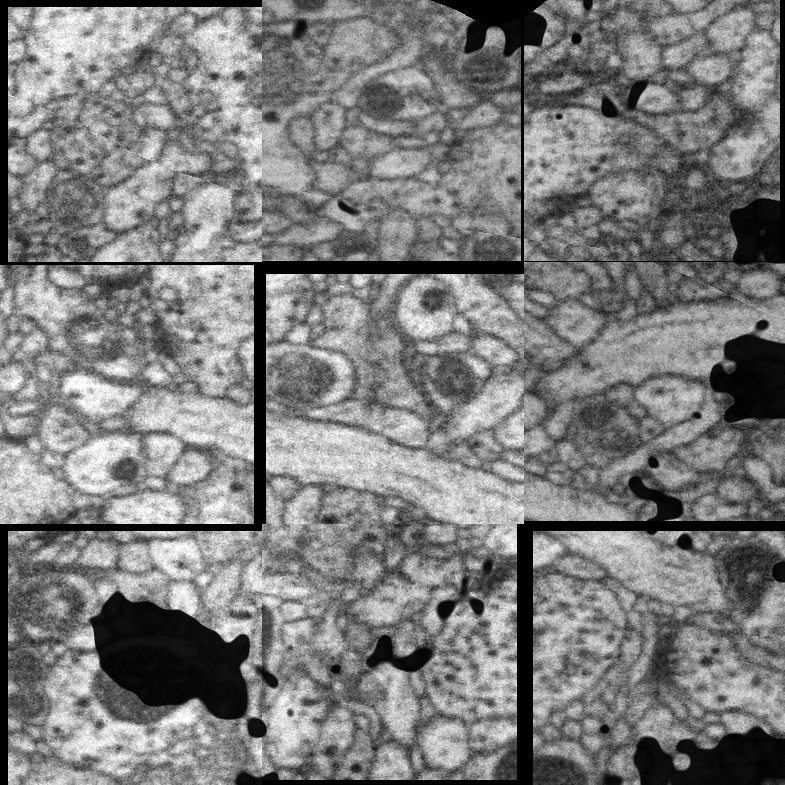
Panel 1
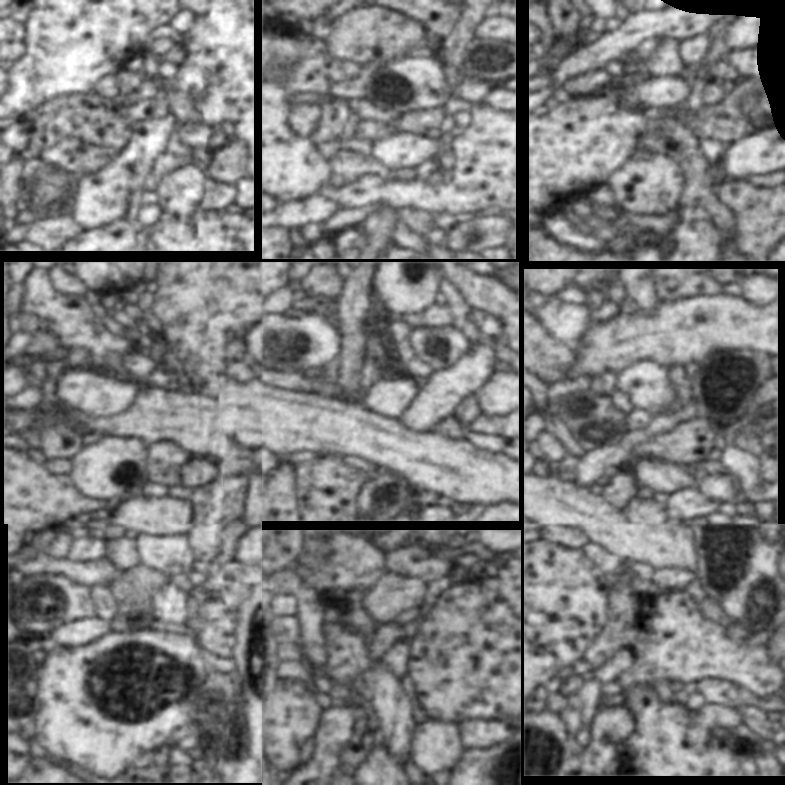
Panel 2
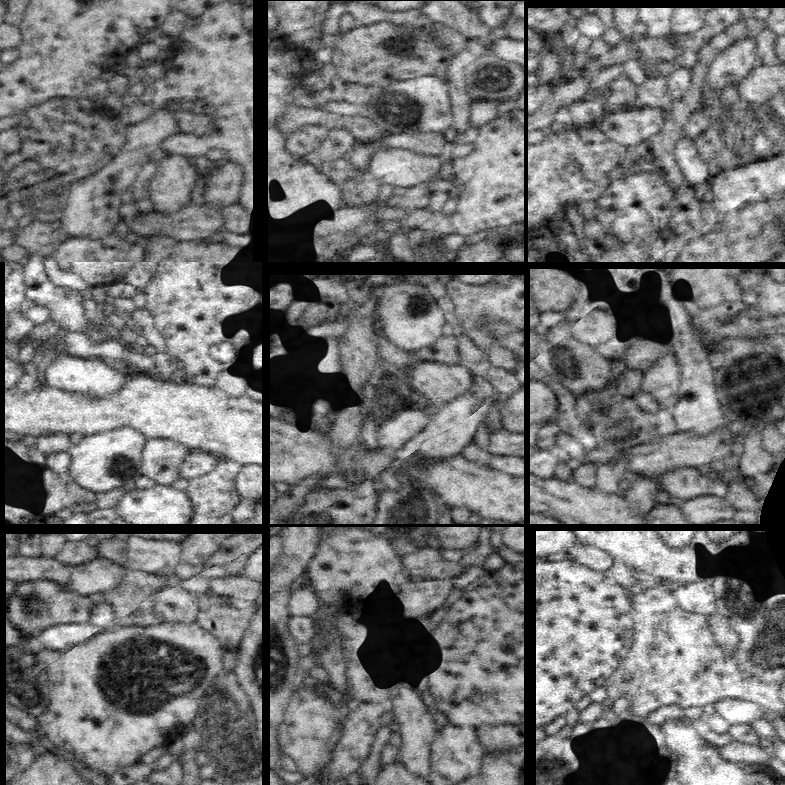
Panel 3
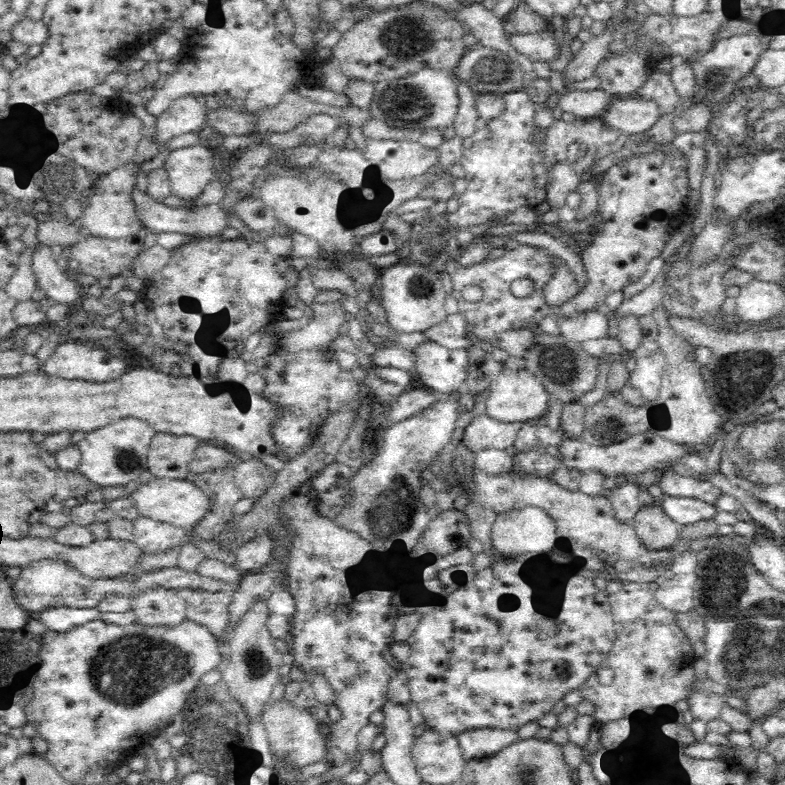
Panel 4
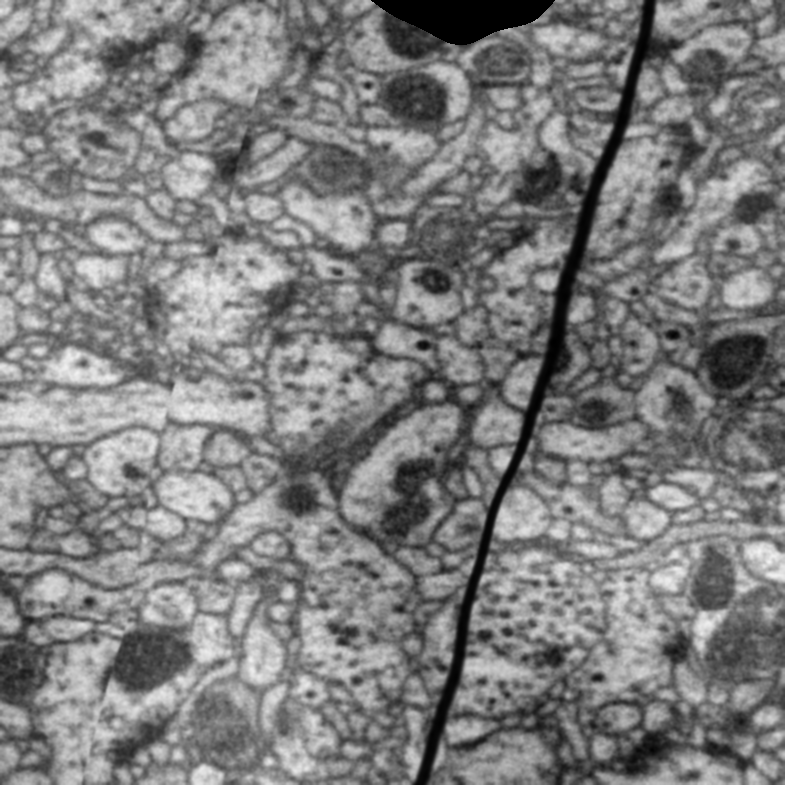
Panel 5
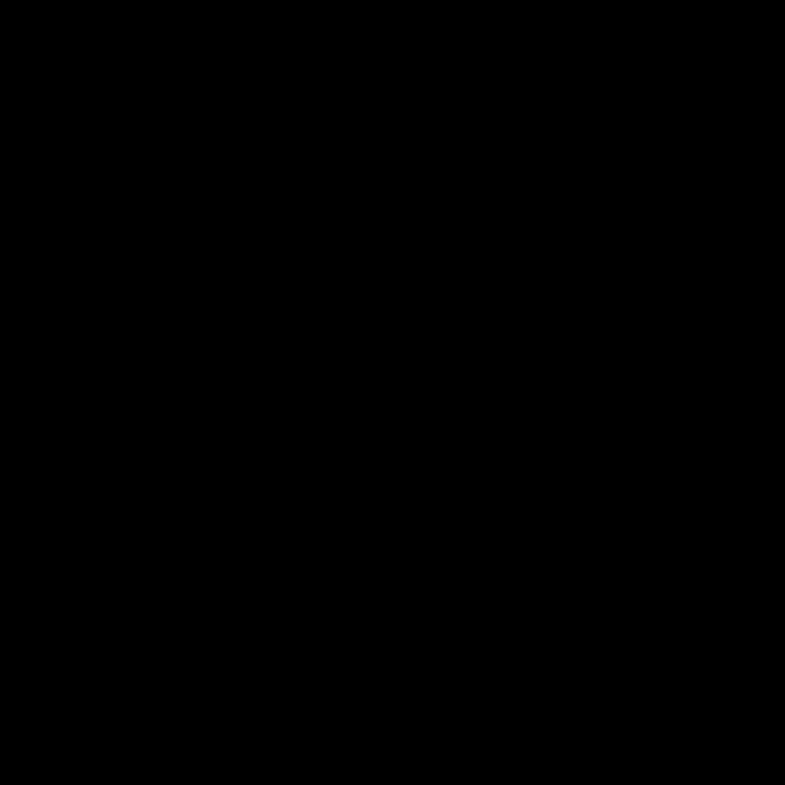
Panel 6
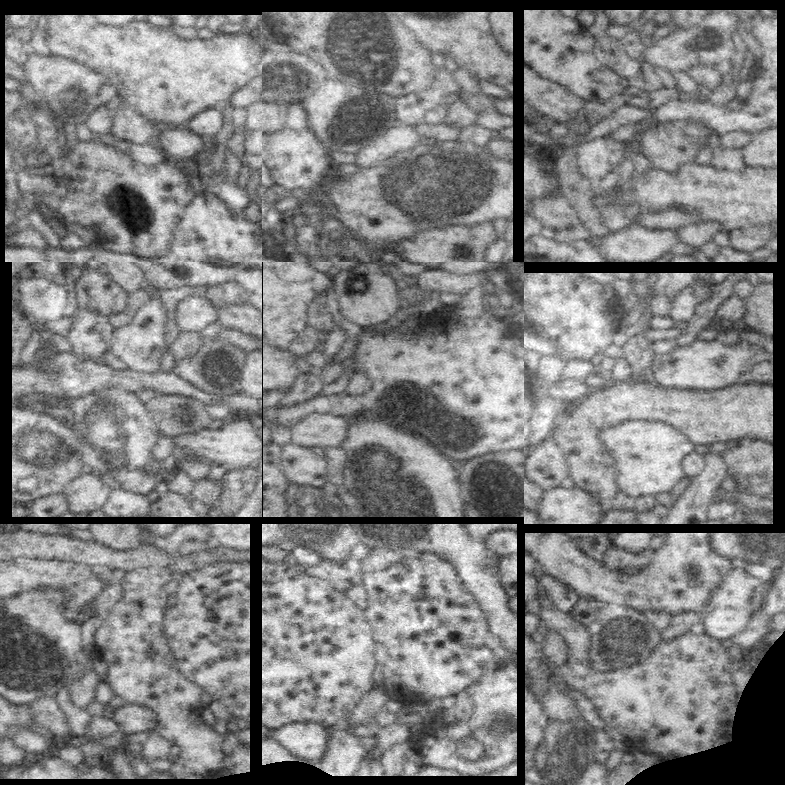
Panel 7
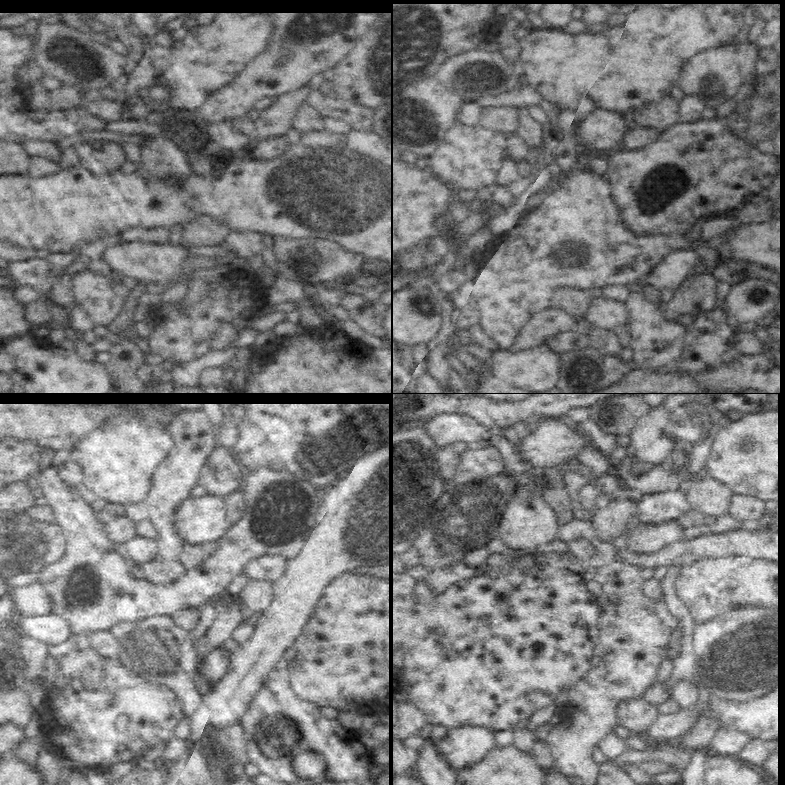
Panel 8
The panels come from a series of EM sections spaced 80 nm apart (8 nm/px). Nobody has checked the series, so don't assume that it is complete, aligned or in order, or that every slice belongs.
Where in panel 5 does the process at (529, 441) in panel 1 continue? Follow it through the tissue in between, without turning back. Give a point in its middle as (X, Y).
(495, 424)

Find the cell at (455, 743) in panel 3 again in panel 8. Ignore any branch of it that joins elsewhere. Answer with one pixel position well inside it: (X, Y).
(437, 778)

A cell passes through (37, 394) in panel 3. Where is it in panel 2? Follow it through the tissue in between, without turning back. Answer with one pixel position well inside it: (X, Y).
(257, 415)

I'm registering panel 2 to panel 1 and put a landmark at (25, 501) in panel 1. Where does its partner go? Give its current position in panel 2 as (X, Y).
(24, 507)

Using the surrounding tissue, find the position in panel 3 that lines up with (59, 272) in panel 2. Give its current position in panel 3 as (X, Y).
(52, 266)

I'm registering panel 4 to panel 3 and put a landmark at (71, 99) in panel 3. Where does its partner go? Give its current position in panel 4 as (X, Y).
(89, 94)

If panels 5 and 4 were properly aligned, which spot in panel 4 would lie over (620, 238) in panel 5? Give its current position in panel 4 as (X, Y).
(636, 253)

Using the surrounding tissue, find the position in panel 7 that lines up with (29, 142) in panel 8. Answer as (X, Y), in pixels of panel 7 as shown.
(740, 130)

